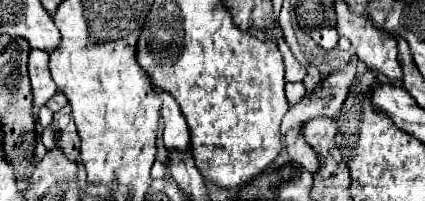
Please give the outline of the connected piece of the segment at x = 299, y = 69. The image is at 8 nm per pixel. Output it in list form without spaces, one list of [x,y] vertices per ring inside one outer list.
[[[284,38],[278,40],[277,45],[281,50],[281,54],[283,54],[283,60],[285,60],[285,82],[303,82],[305,66],[295,60],[295,56],[291,54],[291,50],[289,50]]]

